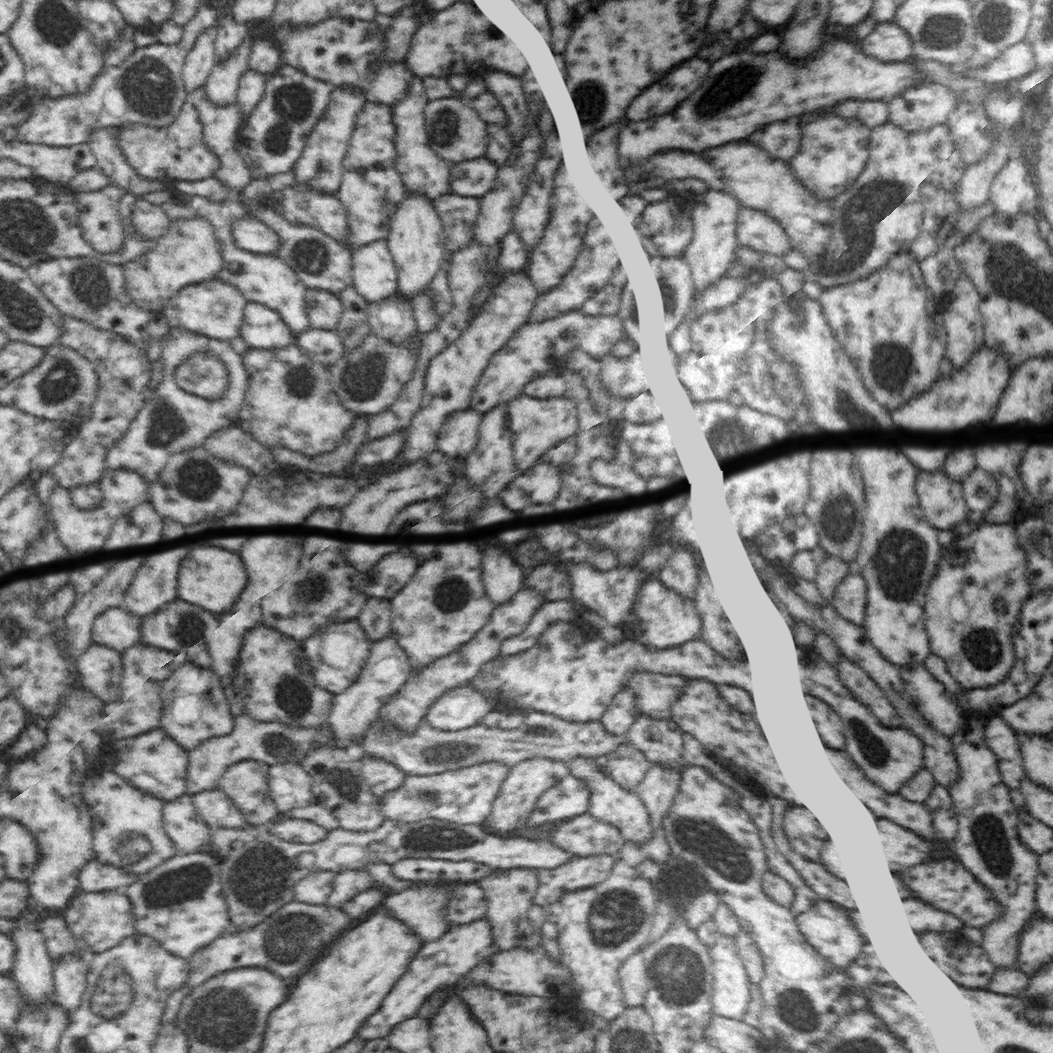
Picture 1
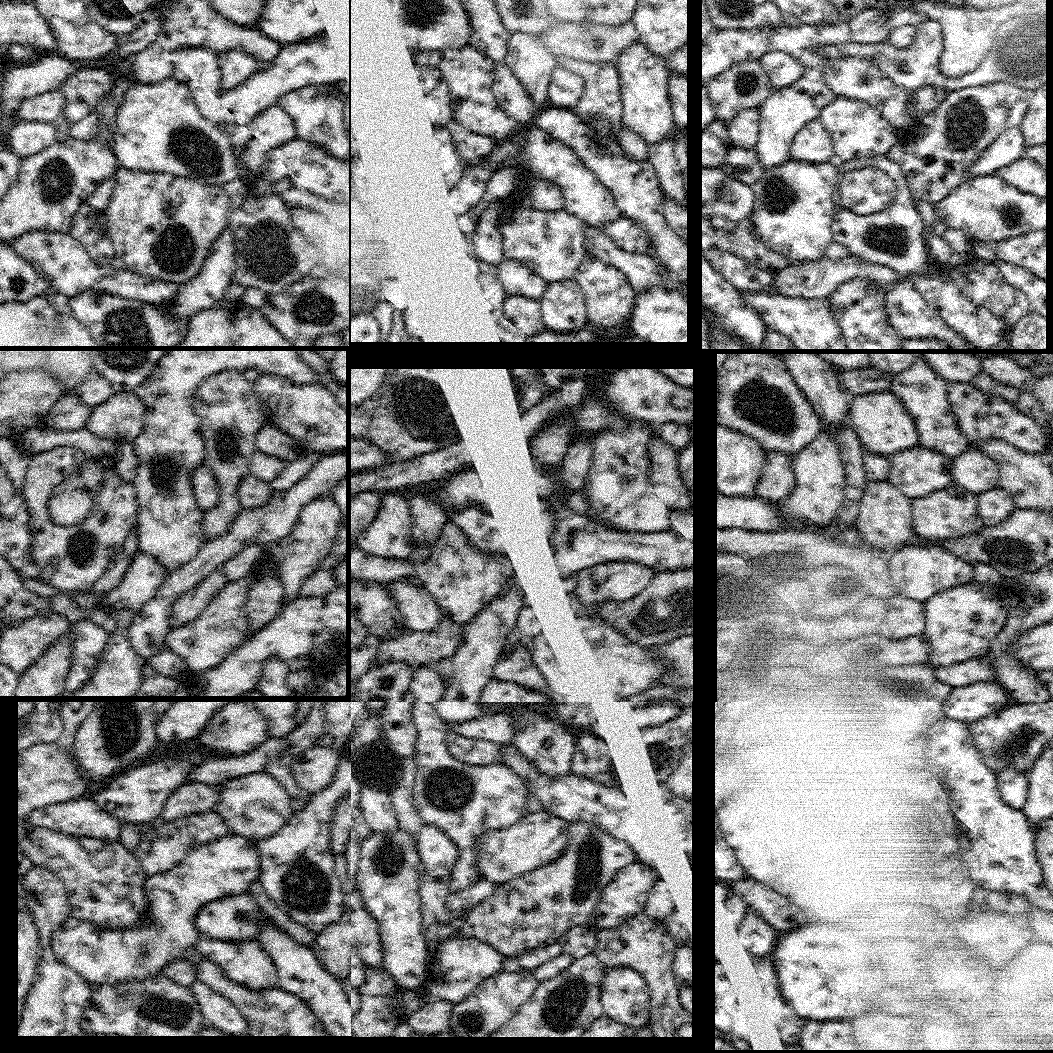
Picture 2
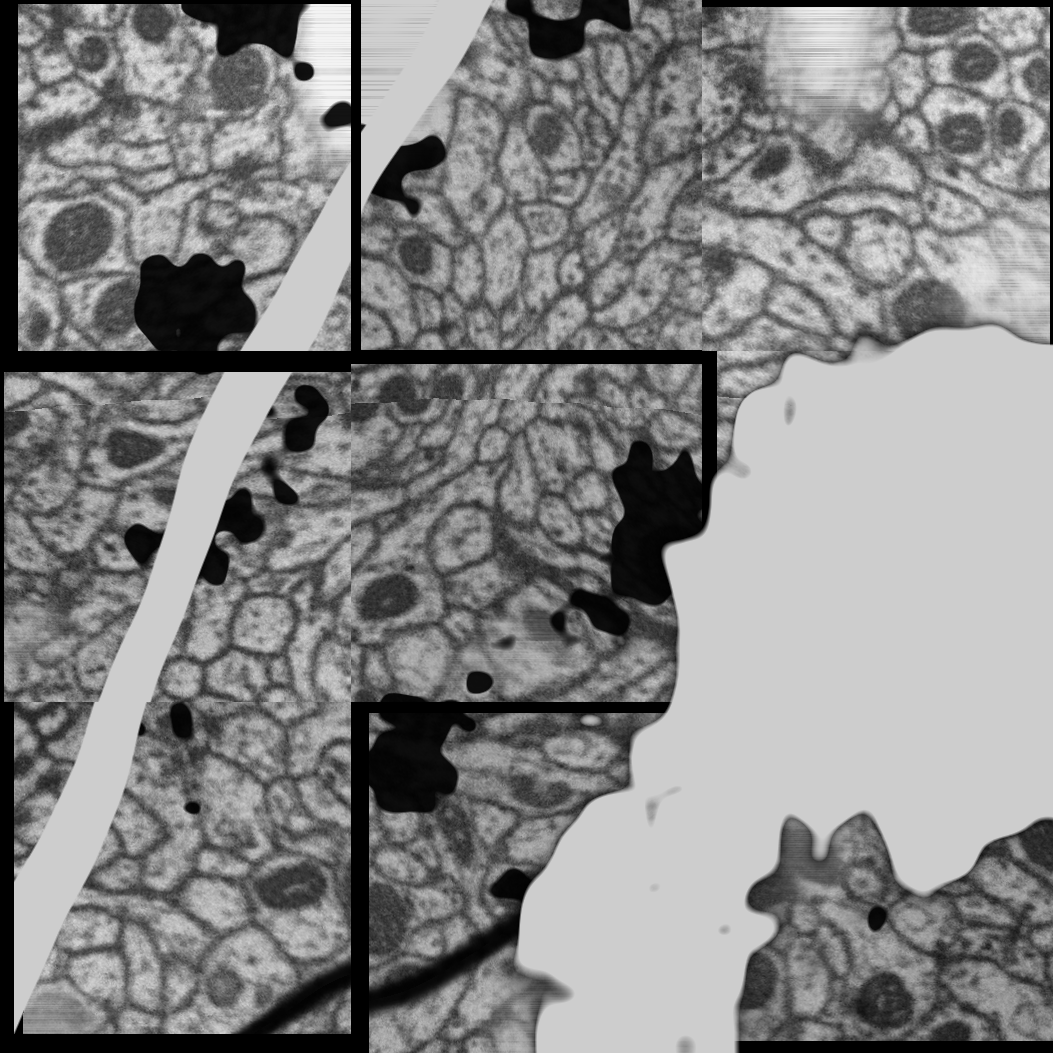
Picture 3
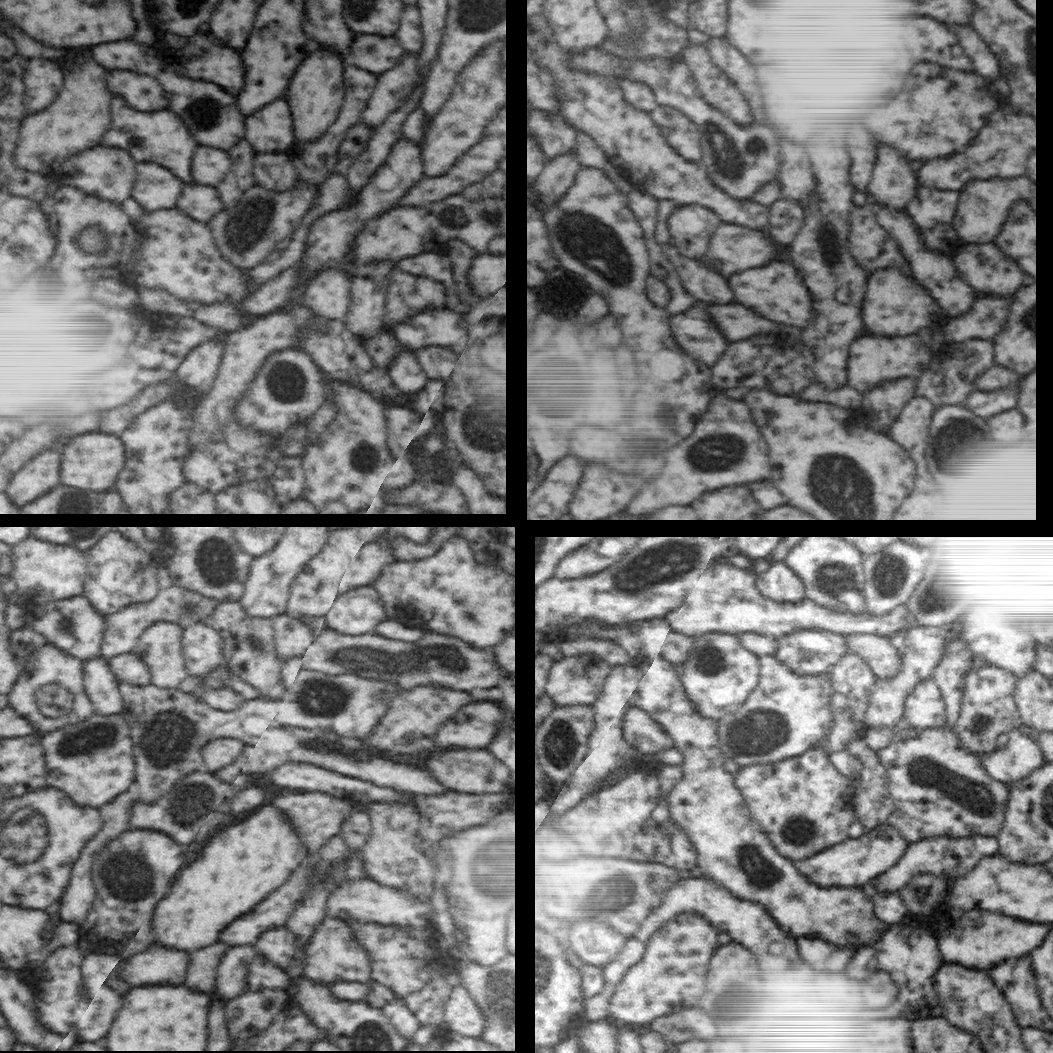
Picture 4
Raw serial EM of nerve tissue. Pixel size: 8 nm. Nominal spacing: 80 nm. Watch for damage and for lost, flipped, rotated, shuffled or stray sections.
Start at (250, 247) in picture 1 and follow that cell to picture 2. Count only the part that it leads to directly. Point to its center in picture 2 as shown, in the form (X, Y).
(784, 70)

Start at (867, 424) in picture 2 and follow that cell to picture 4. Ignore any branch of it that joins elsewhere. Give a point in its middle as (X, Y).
(90, 462)

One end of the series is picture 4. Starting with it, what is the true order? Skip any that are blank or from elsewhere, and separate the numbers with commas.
4, 1, 3, 2

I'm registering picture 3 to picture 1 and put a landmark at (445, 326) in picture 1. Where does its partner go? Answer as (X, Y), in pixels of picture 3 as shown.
(518, 325)

